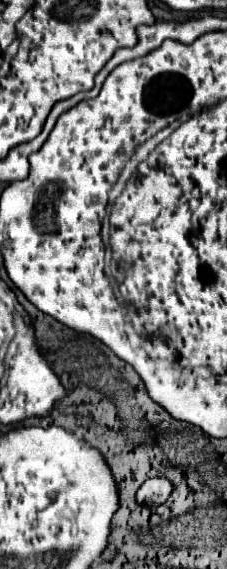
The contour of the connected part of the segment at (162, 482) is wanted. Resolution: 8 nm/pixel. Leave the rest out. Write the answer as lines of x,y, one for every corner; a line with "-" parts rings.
155,476
145,480
145,484
137,490
137,500
145,502
145,504
153,504
153,502
167,502
167,498
171,496
173,488
171,488
171,480
165,476

